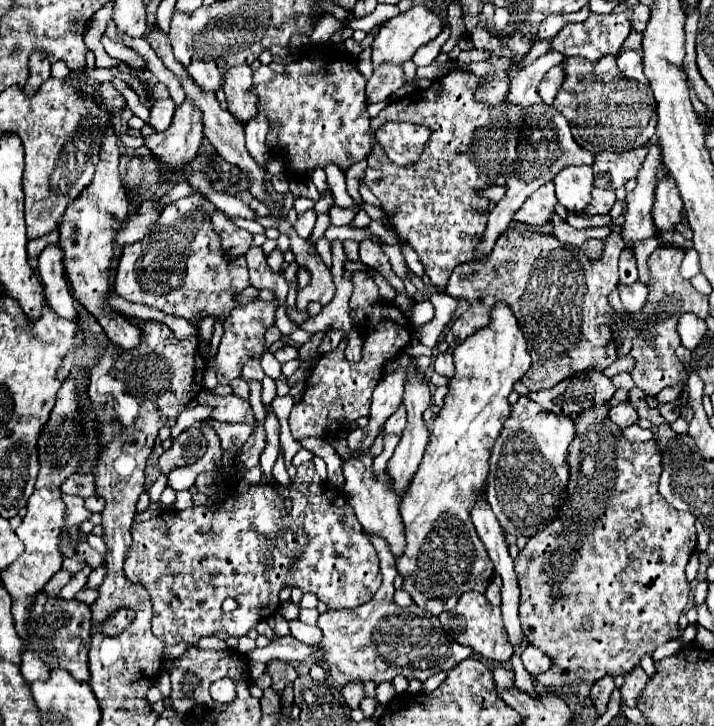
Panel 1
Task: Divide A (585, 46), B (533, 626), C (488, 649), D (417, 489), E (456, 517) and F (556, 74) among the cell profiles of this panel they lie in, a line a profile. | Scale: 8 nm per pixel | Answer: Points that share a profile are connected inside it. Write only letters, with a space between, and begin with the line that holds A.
A
B
C
D E
F

